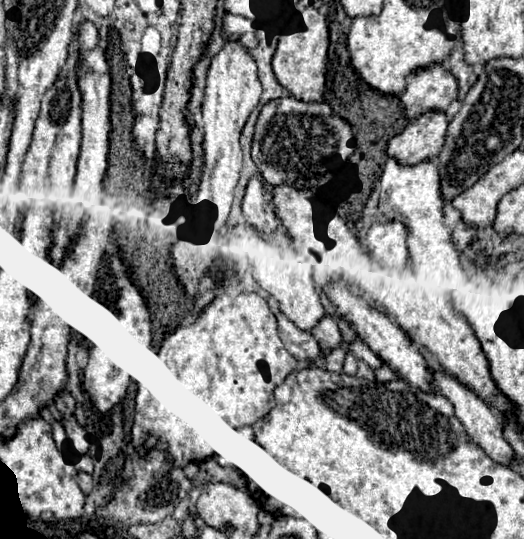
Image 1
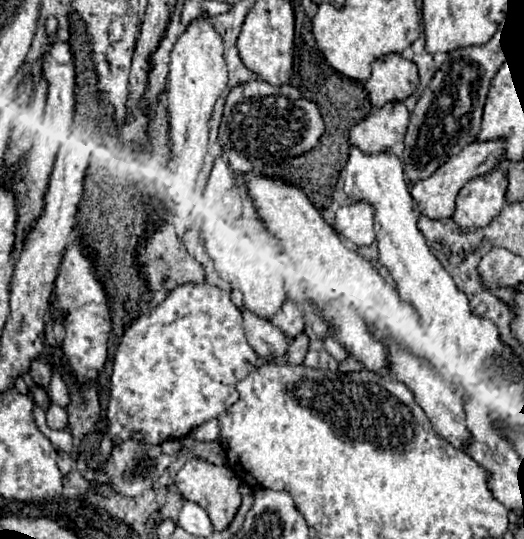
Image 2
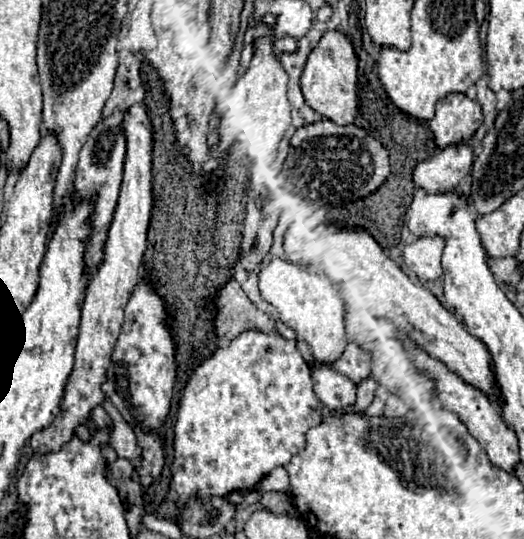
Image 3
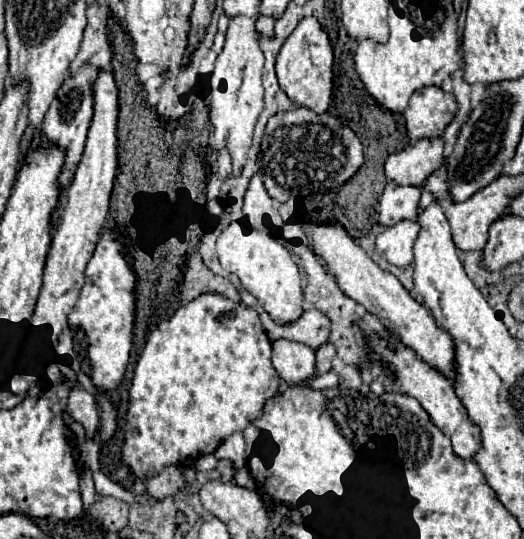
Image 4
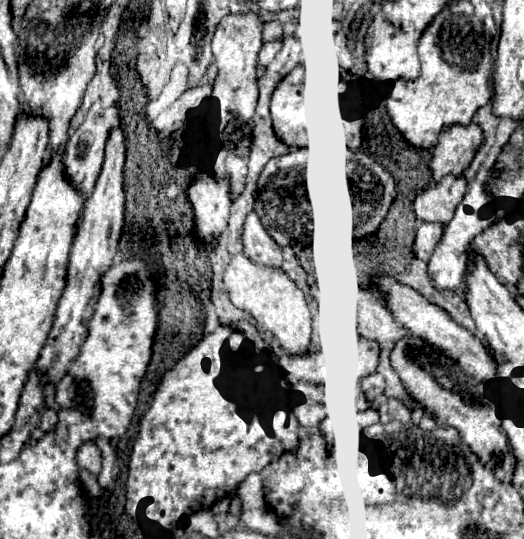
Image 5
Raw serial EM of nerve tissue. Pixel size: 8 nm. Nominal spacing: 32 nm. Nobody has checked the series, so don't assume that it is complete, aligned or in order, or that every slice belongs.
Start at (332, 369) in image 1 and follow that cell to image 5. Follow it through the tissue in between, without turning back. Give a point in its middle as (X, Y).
(373, 384)

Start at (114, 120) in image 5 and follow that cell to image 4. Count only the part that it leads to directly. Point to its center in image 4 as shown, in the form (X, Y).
(68, 122)

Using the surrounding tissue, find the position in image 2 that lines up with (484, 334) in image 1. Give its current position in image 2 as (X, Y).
(432, 316)

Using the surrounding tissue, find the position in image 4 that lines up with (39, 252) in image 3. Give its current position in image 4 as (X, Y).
(0, 211)

